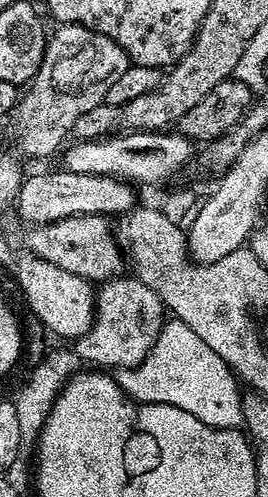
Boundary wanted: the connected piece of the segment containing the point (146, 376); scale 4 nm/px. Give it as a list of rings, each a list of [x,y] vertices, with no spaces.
[[[169,317],[165,321],[146,360],[121,369],[115,379],[135,403],[170,404],[174,408],[182,408],[182,412],[190,412],[190,416],[198,416],[202,424],[214,428],[234,430],[243,427],[242,390],[236,376],[214,348],[207,346],[177,318]]]

